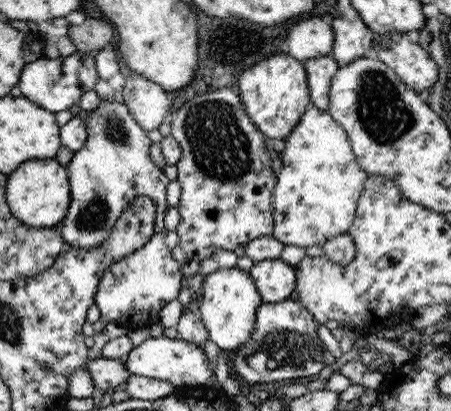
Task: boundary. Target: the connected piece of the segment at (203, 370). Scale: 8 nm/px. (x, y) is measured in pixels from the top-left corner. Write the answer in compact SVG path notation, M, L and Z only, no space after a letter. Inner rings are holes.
M163 335L147 338L138 346L132 347L123 362L125 362L125 368L130 375L165 381L175 388L206 387L210 382L216 381L203 348L199 348L193 342L187 342L183 338L169 338Z

